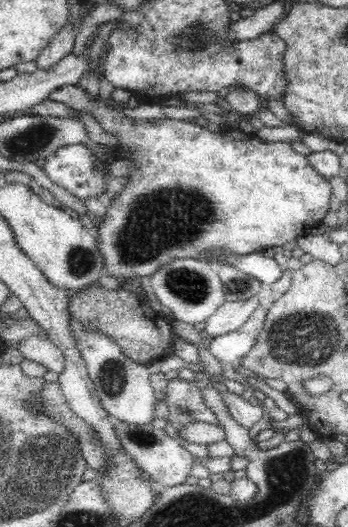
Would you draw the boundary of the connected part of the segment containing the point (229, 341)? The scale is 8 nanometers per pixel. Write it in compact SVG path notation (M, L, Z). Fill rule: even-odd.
M259 305L252 317L239 330L207 340L206 347L210 354L221 364L241 367L239 361L245 357L246 353L249 353L253 344L257 342L261 331L263 331L266 315L267 310Z

